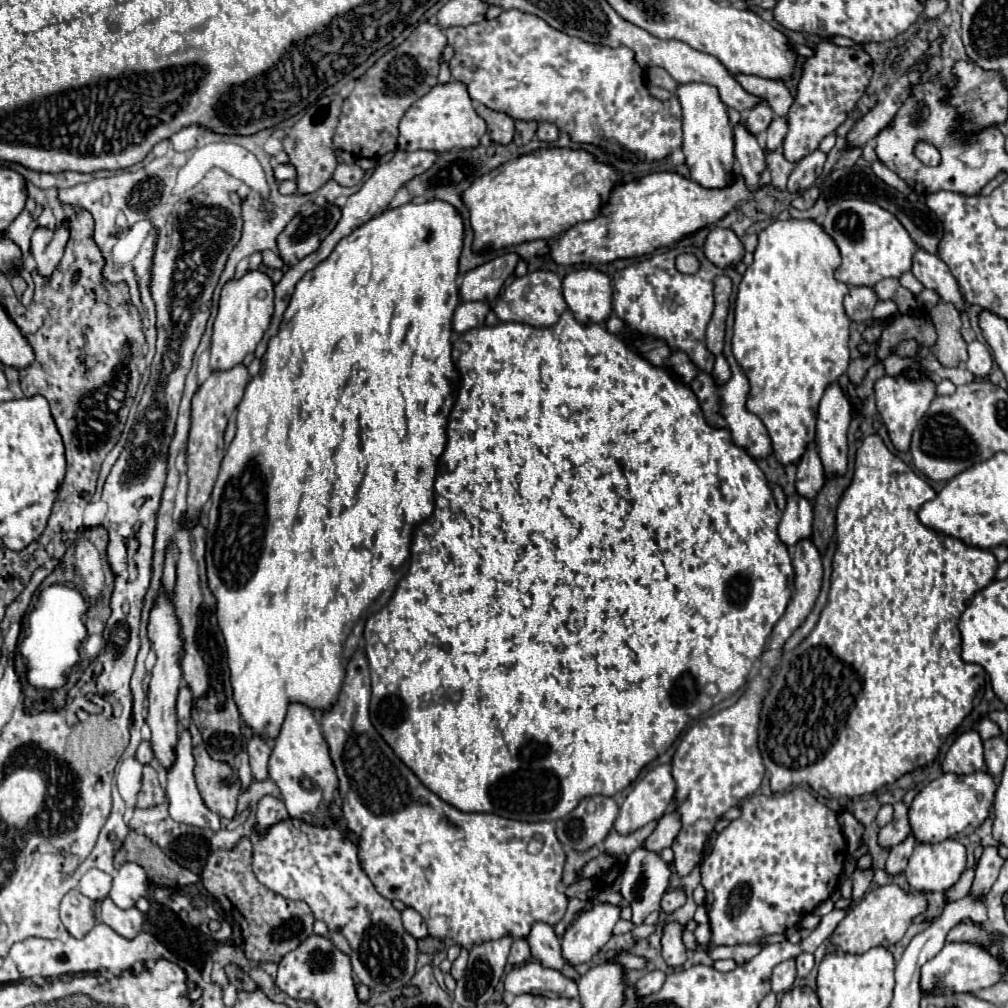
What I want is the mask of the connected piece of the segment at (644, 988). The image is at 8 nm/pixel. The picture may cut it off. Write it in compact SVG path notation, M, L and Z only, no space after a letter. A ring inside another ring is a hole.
M653 970L653 972L647 972L637 984L635 984L635 996L637 998L645 998L653 992L657 992L665 982L665 974L659 972L659 970Z

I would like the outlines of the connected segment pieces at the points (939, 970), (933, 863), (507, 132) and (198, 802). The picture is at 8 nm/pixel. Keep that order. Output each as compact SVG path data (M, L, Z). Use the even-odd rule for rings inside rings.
M955 942L955 944L945 944L935 958L931 958L921 966L921 990L923 992L949 990L953 994L979 992L981 988L997 984L1003 974L1007 974L1007 970L1003 970L1003 964L997 958L991 958L987 950L983 950L981 946Z
M959 840L939 844L915 844L909 866L903 872L911 890L939 892L951 888L965 870L965 846Z
M473 102L477 114L487 122L487 134L497 144L511 144L515 132L515 120L503 112L491 110L481 102Z
M187 728L179 730L179 742L175 748L175 760L173 764L167 768L167 784L165 784L165 792L169 798L169 814L175 822L183 822L183 824L191 824L191 826L199 826L199 828L213 828L219 830L219 816L215 812L211 812L201 796L199 790L195 786L195 778L193 778L193 768L195 768L195 758L193 758L193 746L191 746L191 734Z

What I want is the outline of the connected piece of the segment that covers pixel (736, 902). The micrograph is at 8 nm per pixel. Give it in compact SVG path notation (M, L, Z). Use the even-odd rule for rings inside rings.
M797 786L789 792L783 792L783 794L773 794L773 796L763 796L763 794L753 794L749 796L747 800L741 802L741 816L737 820L731 820L729 826L725 830L721 830L713 840L711 840L711 852L707 854L707 858L701 862L701 884L707 892L707 898L705 898L705 908L707 908L707 914L709 914L709 920L711 920L711 946L733 946L733 944L757 944L763 936L769 936L769 934L783 934L787 928L799 924L807 914L813 912L813 908L827 900L835 888L837 888L837 882L839 882L839 874L841 874L841 868L843 868L843 860L845 860L845 854L847 854L847 842L845 842L845 836L843 836L843 828L837 820L837 812L827 808L825 804L821 804L811 792L807 792L805 788Z

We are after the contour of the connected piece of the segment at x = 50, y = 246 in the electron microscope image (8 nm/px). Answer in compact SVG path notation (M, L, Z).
M61 226L57 230L49 228L37 228L31 236L31 254L37 262L37 272L43 278L49 278L53 270L57 268L61 256L63 256L63 246L67 242L67 228Z

